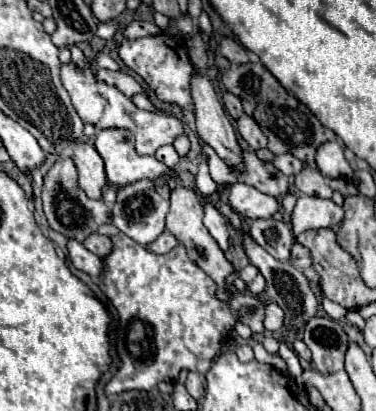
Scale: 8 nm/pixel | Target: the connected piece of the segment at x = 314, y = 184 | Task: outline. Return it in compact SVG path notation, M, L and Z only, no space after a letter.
M305 168L301 174L295 176L295 186L301 190L301 194L317 196L317 198L331 198L333 190L325 184L325 178L319 170Z

